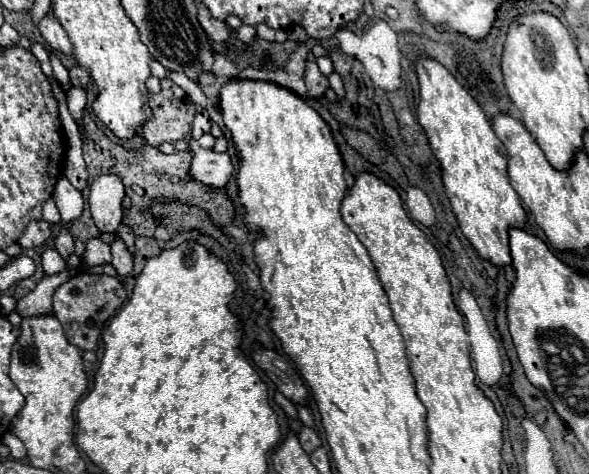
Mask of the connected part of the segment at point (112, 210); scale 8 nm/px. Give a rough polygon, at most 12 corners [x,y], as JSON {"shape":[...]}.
{"shape":[[115,174],[91,184],[89,208],[99,234],[117,232],[125,188]]}

